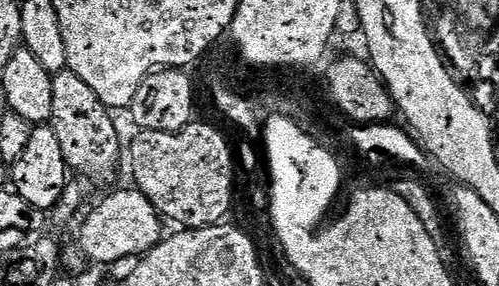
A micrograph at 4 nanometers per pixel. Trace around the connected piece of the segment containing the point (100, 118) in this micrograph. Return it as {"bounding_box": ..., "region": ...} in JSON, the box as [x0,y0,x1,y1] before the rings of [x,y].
{"bounding_box":[51,72,123,185],"region":[[[71,72],[54,73],[51,87],[53,100],[53,120],[51,128],[59,135],[59,147],[63,147],[63,159],[66,166],[74,174],[82,173],[89,181],[98,181],[105,185],[117,177],[117,168],[123,165],[123,141],[117,134],[117,125],[113,122],[114,114],[79,79],[79,75]]]}

